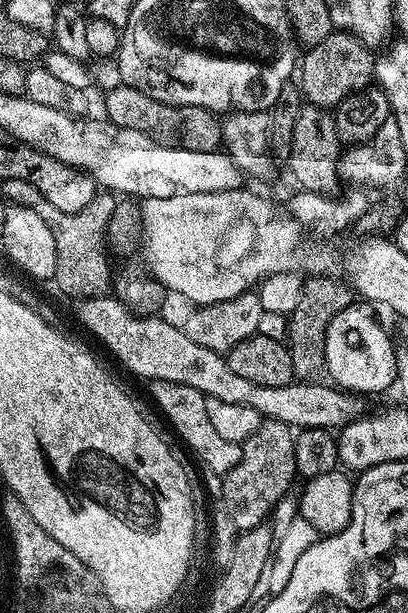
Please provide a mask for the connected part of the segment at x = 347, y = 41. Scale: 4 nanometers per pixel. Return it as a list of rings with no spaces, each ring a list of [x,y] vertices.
[[[334,32],[330,36],[326,36],[326,40],[322,40],[322,44],[314,44],[303,51],[298,62],[298,79],[300,78],[298,86],[303,97],[311,105],[335,108],[340,105],[342,100],[346,100],[346,96],[359,90],[367,90],[369,86],[373,85],[375,72],[376,58],[365,43],[351,32]]]

